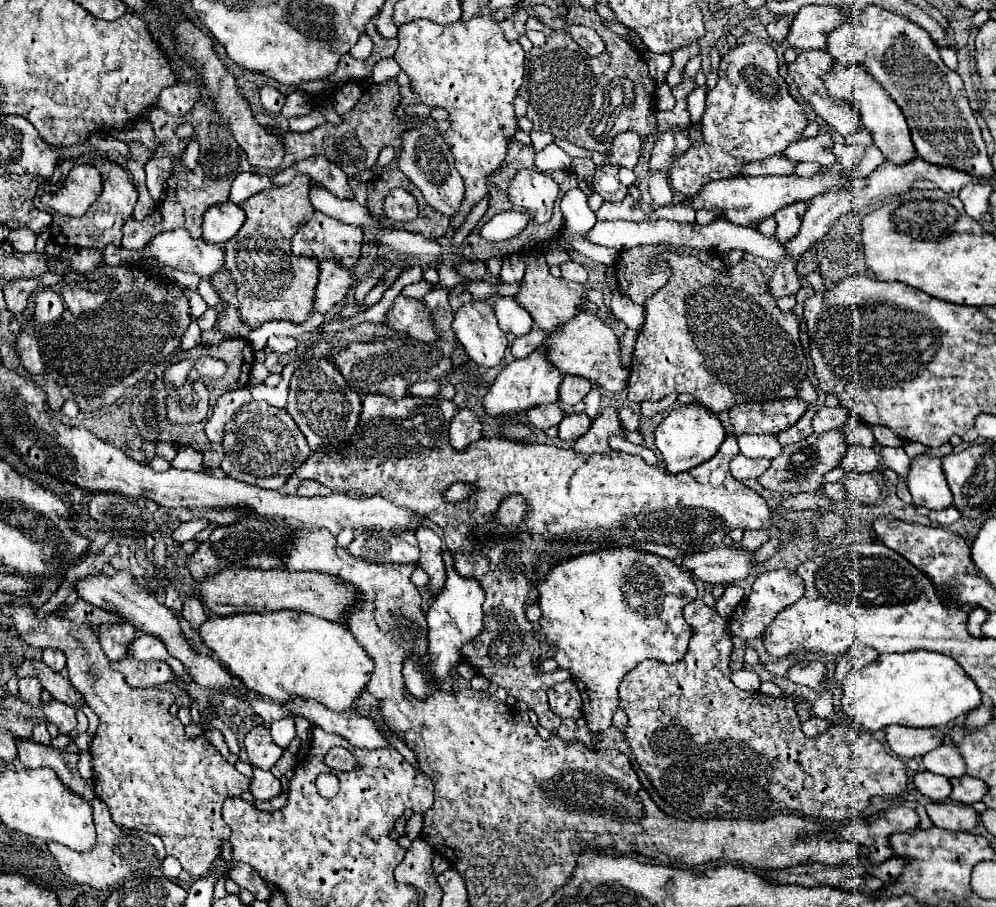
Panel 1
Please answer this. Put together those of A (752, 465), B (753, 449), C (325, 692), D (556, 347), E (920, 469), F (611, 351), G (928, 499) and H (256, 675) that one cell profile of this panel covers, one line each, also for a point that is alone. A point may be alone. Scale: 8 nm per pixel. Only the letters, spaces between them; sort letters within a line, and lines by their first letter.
A
B
C H
D F
E G

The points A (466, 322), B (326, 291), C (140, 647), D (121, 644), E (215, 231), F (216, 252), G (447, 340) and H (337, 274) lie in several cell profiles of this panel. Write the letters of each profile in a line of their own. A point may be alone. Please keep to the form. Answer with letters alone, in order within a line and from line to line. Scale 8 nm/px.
A
B H
C
D
E
F
G

